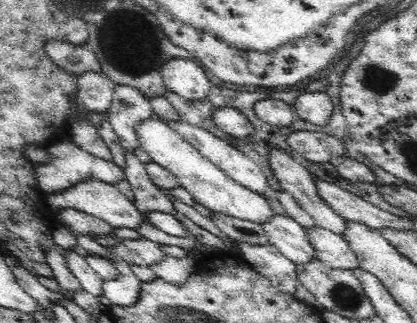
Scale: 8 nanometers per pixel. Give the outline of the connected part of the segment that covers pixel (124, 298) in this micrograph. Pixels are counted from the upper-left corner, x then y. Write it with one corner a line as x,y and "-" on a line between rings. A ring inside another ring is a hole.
112,250
106,259
114,265
118,276
116,280
102,282
102,294
96,296
98,302
107,307
112,305
132,306
136,302
136,298
140,296
138,293
140,279
133,273
132,266

